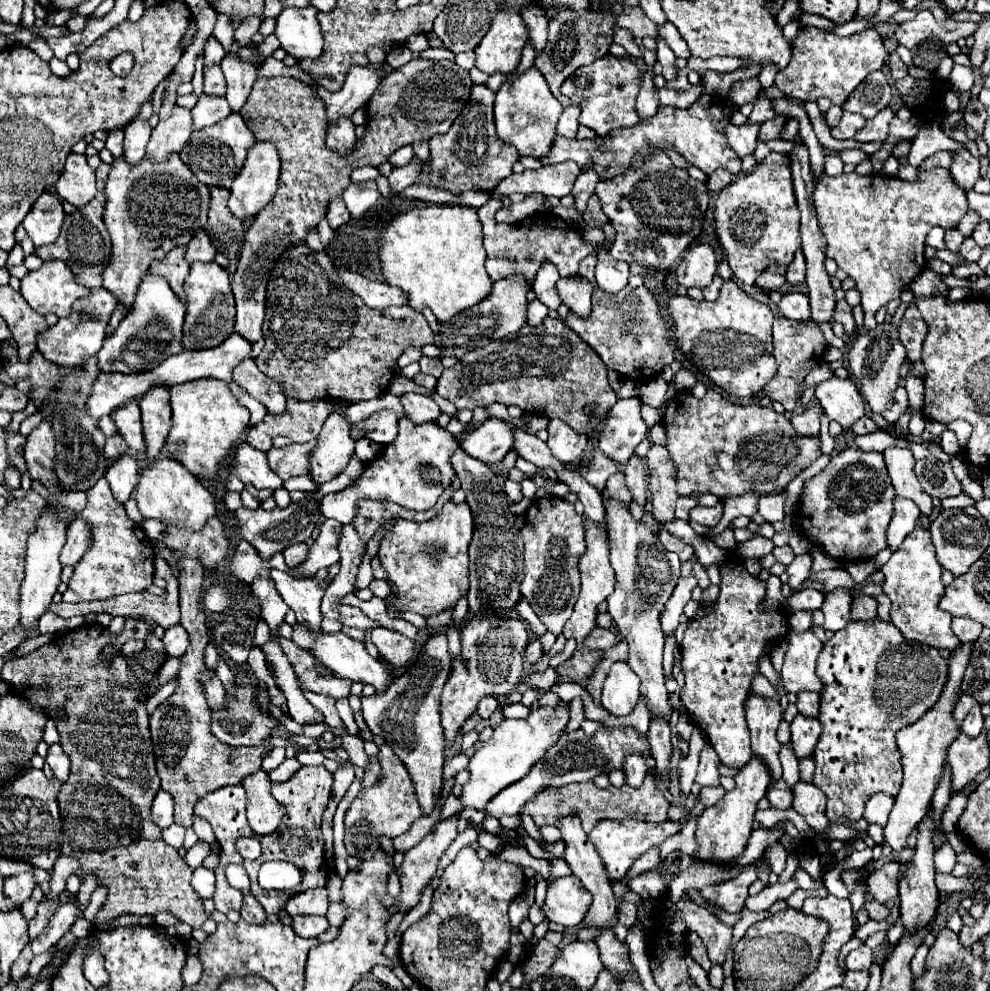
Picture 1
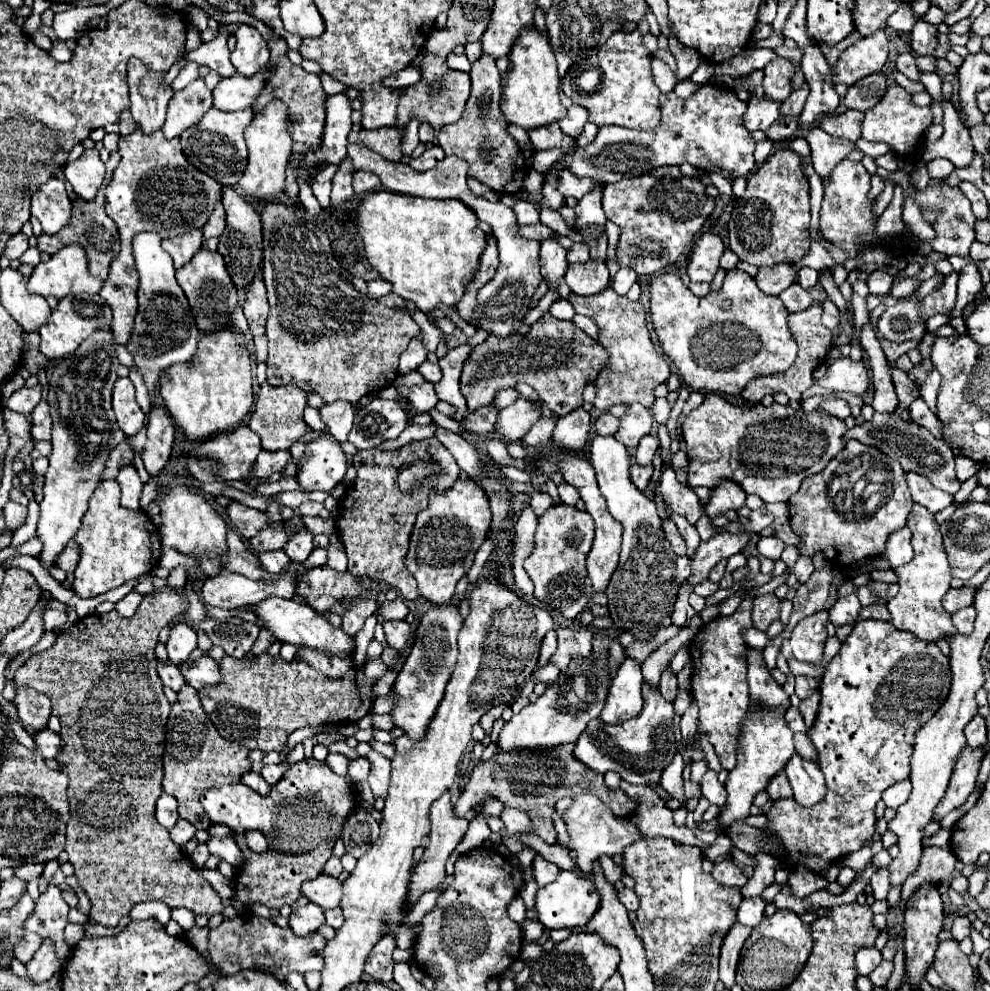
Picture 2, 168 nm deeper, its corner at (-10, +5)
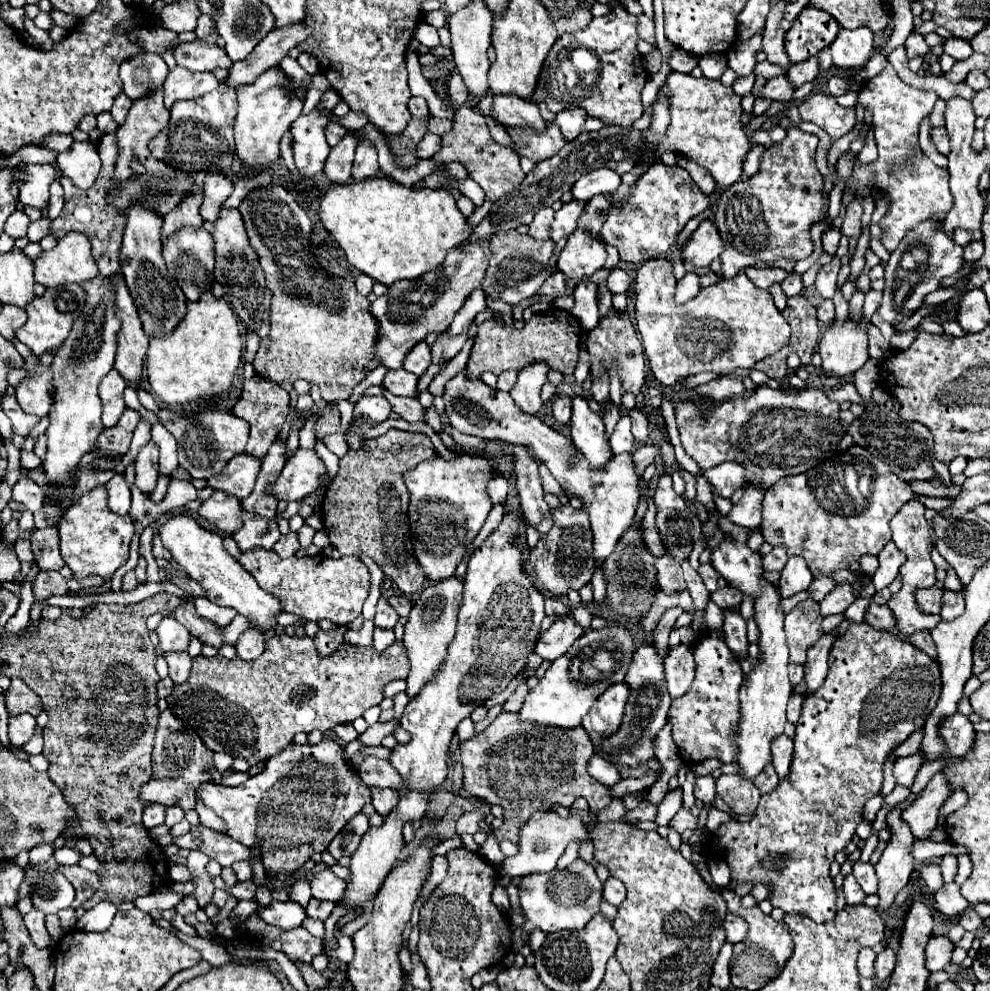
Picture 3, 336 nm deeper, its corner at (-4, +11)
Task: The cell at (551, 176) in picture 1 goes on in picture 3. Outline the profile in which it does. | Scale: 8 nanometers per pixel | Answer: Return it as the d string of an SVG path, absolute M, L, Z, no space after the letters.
M601 167L595 169L593 173L585 173L571 189L575 199L589 201L589 197L601 195L601 193L613 193L621 185L621 177L613 173L613 169Z

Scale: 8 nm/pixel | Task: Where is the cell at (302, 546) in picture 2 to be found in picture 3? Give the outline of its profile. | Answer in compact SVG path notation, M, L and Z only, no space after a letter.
M291 531L291 533L283 535L283 537L275 543L273 551L275 551L281 559L287 559L287 557L293 557L299 547L301 547L301 545L299 545L299 537L297 537L295 531Z

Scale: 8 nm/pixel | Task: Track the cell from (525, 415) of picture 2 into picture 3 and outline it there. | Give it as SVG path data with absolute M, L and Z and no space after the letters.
M533 363L519 371L517 383L509 393L515 401L515 405L523 413L535 415L541 409L543 401L539 399L539 391L541 391L543 383L547 381L547 373L549 373L549 369L545 363Z

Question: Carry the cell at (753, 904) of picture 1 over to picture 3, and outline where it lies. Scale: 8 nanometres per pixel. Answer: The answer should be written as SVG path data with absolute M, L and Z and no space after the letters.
M727 911L725 921L723 921L723 927L727 931L727 941L729 943L739 943L739 941L743 941L747 937L747 927L749 925L745 925L745 919L743 917L737 917L735 913Z

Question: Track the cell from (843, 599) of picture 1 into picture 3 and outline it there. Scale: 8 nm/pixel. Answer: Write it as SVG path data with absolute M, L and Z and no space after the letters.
M841 583L837 585L819 605L821 605L821 615L833 615L833 613L845 613L845 609L855 601L855 593L853 587L849 583Z

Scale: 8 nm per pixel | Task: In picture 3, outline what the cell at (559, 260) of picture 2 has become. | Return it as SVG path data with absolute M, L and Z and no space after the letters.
M545 207L545 209L539 209L529 225L529 235L533 239L541 239L541 241L547 241L551 239L549 237L549 229L551 229L551 223L553 223L553 215L555 211L551 207Z

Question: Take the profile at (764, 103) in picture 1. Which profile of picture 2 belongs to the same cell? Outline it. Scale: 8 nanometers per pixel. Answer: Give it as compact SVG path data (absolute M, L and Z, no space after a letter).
M775 57L773 61L769 61L763 69L765 79L763 79L763 89L767 95L771 95L771 99L775 101L783 101L787 99L787 95L791 95L793 91L793 73L795 67L789 59L783 57Z

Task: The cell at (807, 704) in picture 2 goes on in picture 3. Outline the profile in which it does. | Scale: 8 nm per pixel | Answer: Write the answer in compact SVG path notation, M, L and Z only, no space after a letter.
M825 633L817 645L813 645L809 651L807 651L807 663L803 665L805 667L805 683L807 683L807 693L805 697L809 697L811 693L815 693L825 675L827 675L827 657L829 657L829 649L835 641L835 635L833 633Z

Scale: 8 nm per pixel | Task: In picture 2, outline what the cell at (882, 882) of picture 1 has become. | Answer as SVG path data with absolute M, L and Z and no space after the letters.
M881 867L873 877L871 877L871 883L869 883L871 887L873 887L873 897L877 899L877 901L883 901L885 897L887 897L887 893L889 893L889 879L887 879L887 869L885 867Z

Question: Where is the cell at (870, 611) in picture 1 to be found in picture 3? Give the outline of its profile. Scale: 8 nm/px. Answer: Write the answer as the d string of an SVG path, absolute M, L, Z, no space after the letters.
M871 603L865 611L865 621L875 629L893 629L895 627L895 617L887 605Z

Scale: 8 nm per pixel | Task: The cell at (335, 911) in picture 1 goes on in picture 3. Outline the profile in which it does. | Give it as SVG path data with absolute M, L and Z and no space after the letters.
M311 899L309 905L307 905L307 915L313 917L313 919L321 919L325 921L335 909L335 903L331 901L319 901L319 899Z

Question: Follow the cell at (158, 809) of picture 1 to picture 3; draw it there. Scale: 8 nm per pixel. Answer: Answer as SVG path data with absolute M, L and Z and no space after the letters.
M147 805L145 811L143 811L143 825L145 827L157 827L157 825L163 825L165 821L165 805Z

